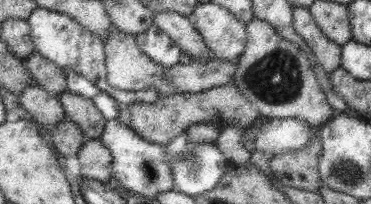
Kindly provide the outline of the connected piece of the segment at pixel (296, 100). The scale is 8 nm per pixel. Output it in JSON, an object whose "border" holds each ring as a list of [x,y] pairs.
{"border":[[[253,18],[245,23],[245,31],[245,47],[238,57],[231,78],[242,96],[256,107],[260,116],[266,118],[297,118],[306,122],[313,129],[317,129],[328,121],[333,116],[333,110],[326,102],[326,97],[320,89],[316,75],[310,69],[306,54],[296,45],[282,39],[267,22]]]}

